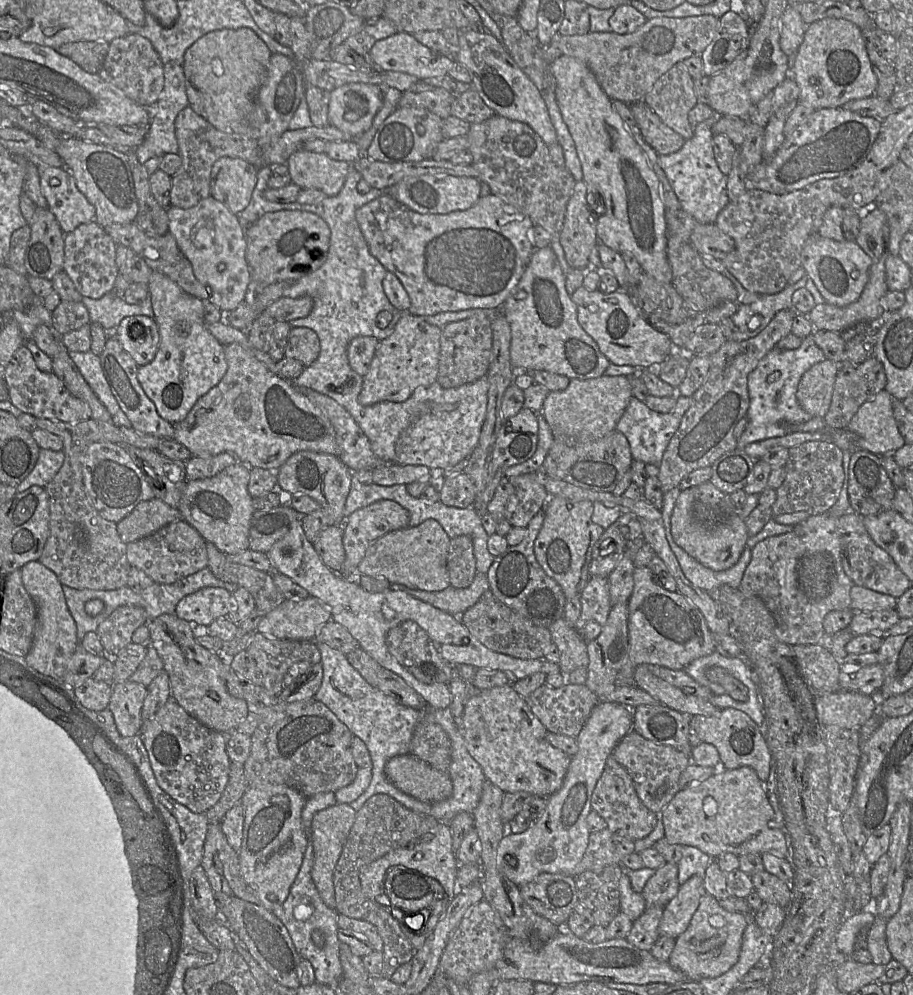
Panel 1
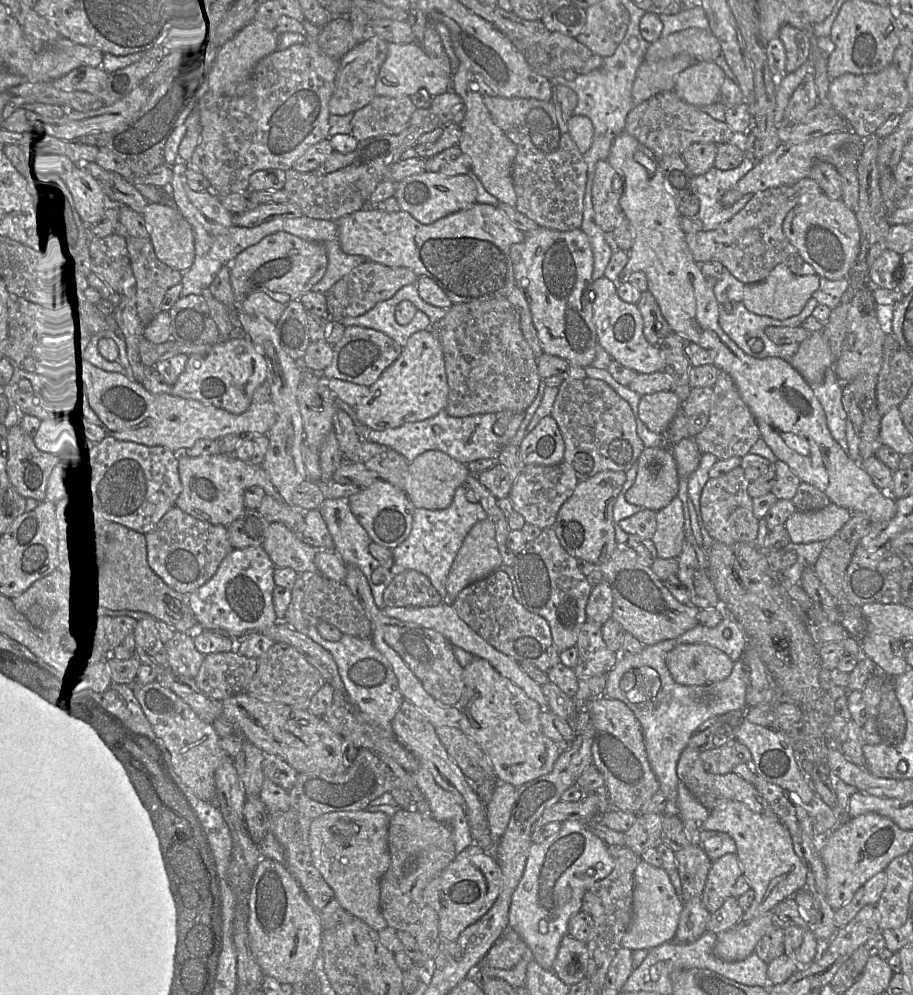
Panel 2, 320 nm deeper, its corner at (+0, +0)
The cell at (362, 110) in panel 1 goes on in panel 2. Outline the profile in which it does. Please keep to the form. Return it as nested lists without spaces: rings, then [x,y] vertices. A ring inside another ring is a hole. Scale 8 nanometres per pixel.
[[[390,43],[386,61],[377,77],[375,93],[382,97],[402,98],[426,91],[432,97],[436,97],[451,90],[452,76],[451,70],[445,71],[439,67],[418,43]]]

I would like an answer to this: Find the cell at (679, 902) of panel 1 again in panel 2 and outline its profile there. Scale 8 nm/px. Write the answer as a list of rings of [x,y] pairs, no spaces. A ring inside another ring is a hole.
[[[726,854],[712,863],[701,895],[702,904],[710,914],[732,896],[732,889],[742,875],[736,854]]]

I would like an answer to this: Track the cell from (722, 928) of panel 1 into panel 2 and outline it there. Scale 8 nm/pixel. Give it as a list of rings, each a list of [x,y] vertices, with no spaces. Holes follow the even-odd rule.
[[[730,801],[711,810],[700,829],[725,832],[735,841],[743,876],[755,894],[751,906],[743,913],[742,922],[772,911],[778,903],[806,887],[807,867],[795,853],[791,836],[779,819],[755,813],[741,802]]]

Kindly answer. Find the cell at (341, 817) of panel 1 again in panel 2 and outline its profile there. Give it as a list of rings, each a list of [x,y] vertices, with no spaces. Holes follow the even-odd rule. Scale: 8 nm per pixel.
[[[368,810],[329,812],[311,821],[309,845],[314,866],[333,889],[341,907],[372,929],[388,927],[380,910],[380,881],[390,866],[390,816]]]

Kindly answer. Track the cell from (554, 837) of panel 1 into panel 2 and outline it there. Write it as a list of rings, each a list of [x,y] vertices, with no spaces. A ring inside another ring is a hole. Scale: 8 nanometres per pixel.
[[[566,820],[561,823],[560,832],[553,840],[544,844],[532,843],[523,876],[511,898],[508,926],[526,943],[534,960],[547,971],[552,971],[560,943],[568,935],[570,918],[581,911],[583,895],[614,868],[608,846],[589,830],[588,822]]]

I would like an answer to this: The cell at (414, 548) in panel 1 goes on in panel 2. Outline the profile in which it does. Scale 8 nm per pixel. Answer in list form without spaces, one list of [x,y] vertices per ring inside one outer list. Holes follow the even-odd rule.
[[[269,523],[262,548],[275,568],[291,568],[299,575],[317,572],[315,557],[318,551],[282,523]]]

